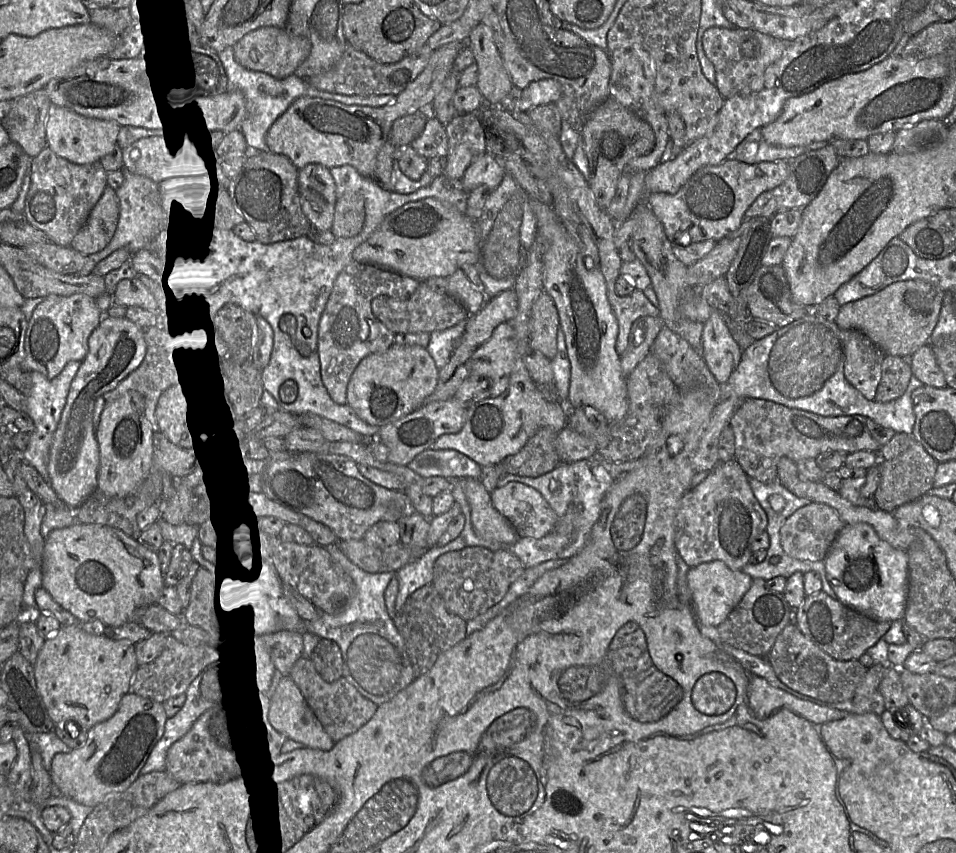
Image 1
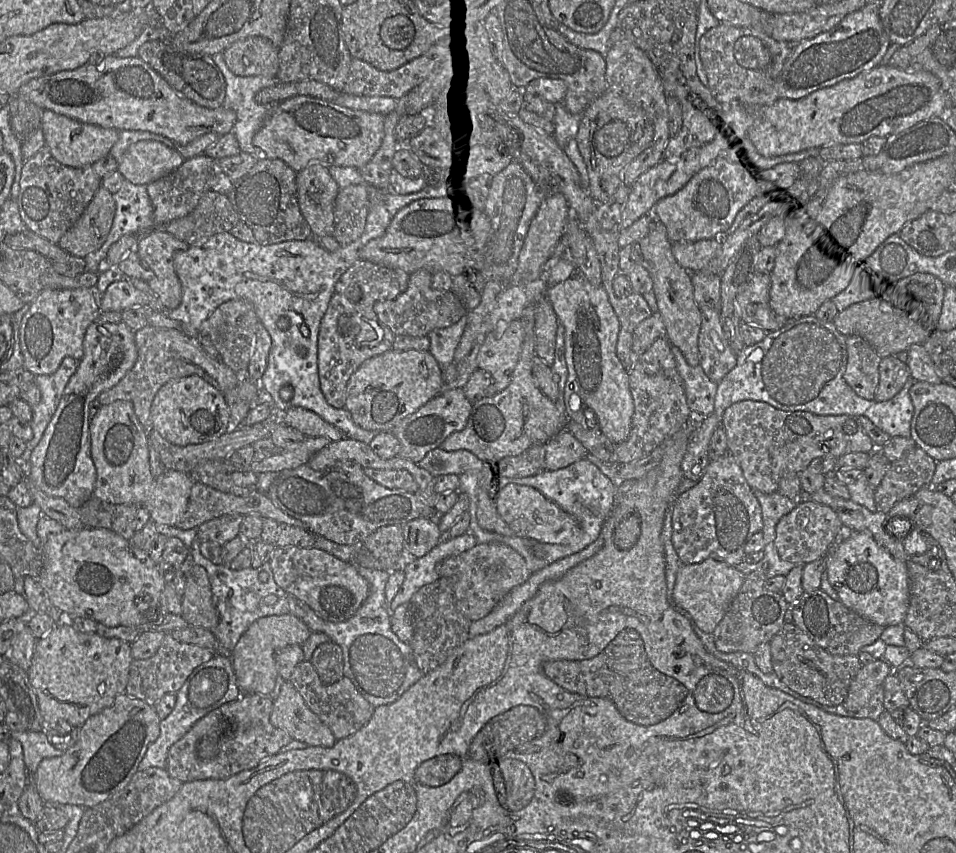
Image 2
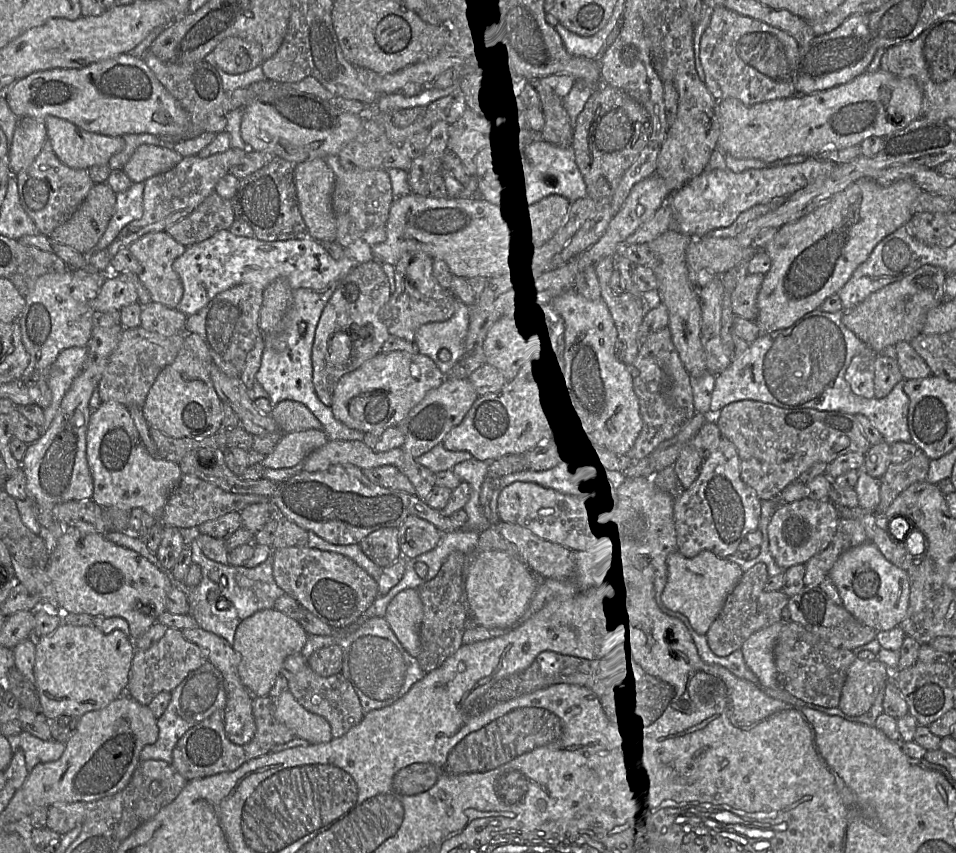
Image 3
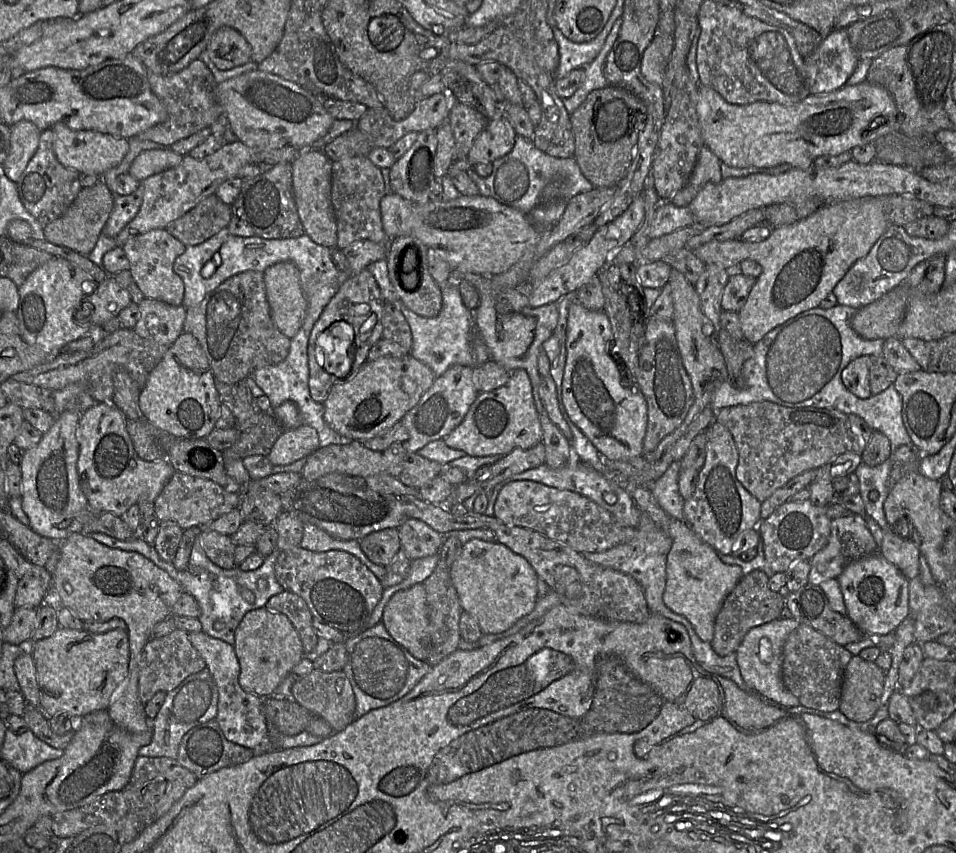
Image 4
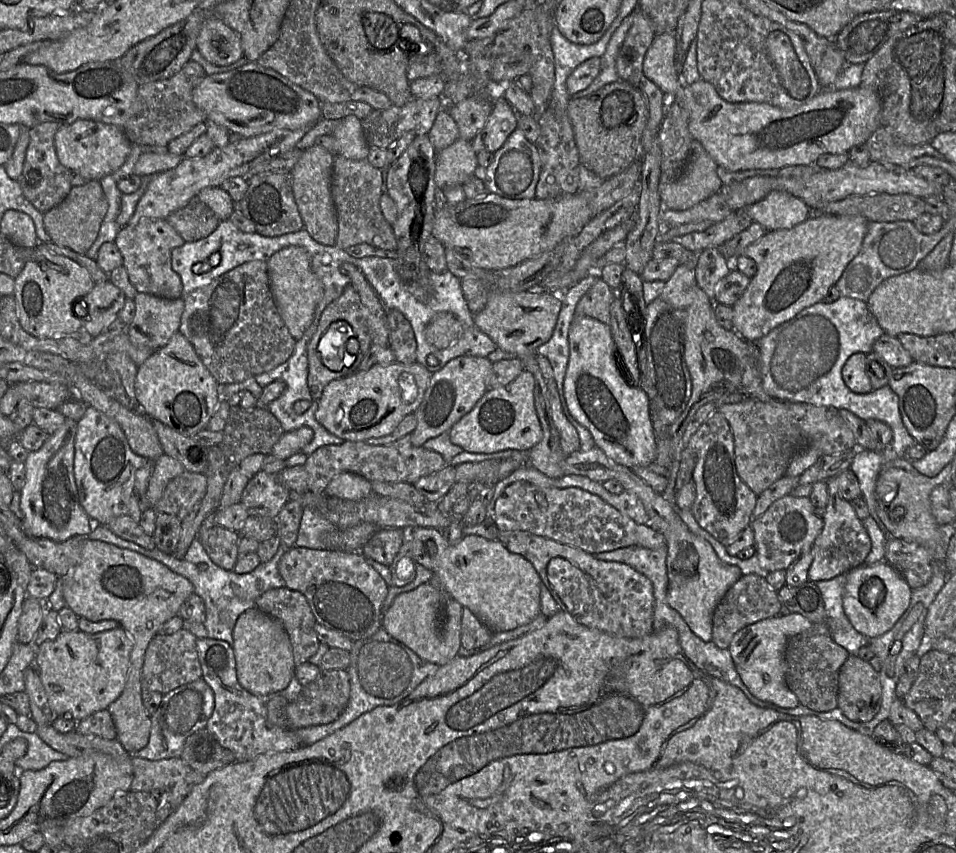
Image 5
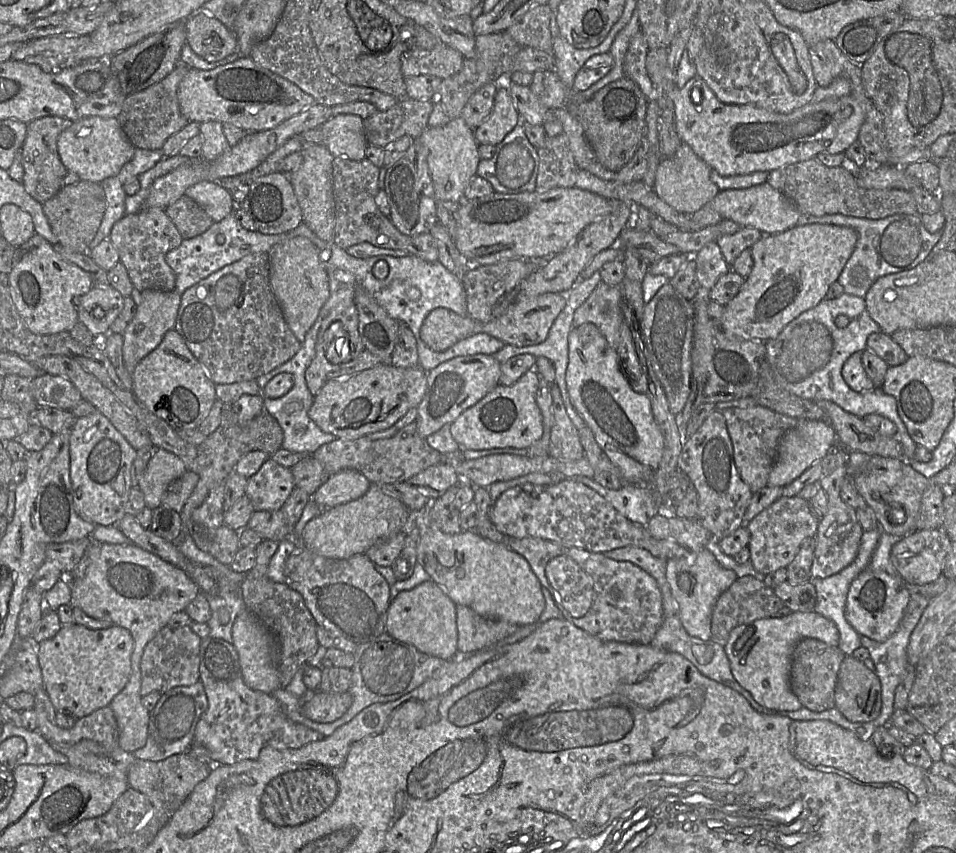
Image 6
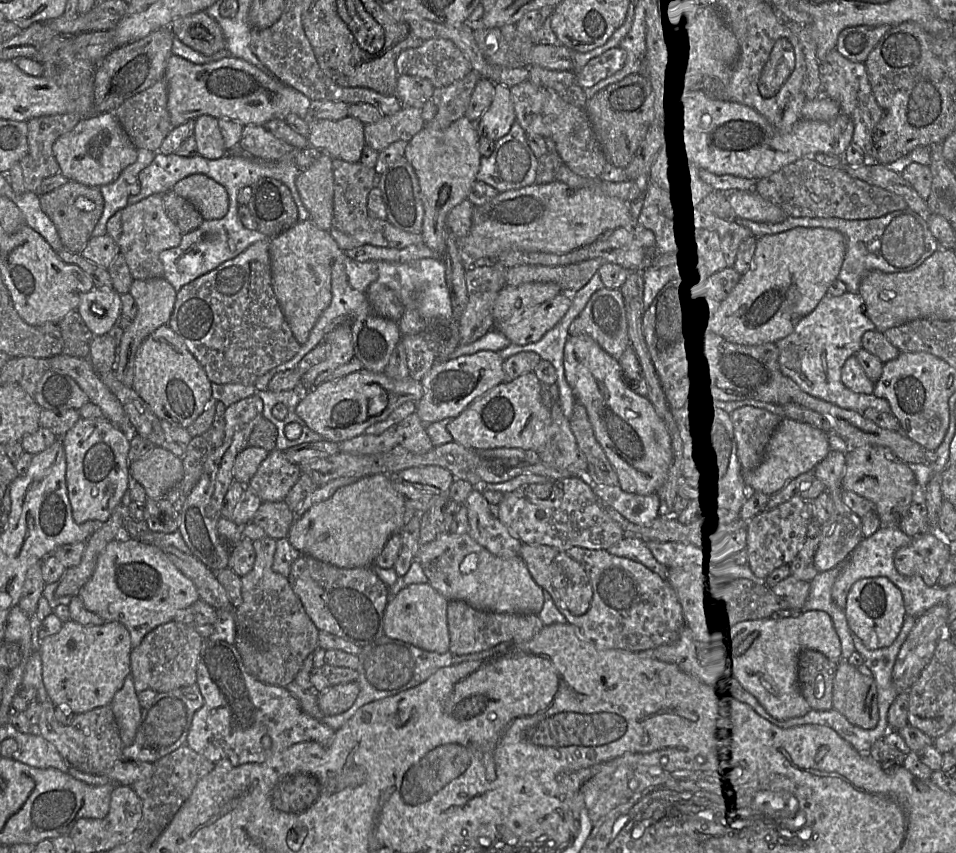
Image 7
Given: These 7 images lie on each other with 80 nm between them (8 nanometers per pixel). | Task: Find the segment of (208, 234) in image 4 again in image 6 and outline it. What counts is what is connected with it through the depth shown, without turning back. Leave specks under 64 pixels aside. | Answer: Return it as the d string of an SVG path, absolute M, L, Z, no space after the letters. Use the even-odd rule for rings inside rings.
M183 195L165 209L183 239L194 238L215 223L193 199Z

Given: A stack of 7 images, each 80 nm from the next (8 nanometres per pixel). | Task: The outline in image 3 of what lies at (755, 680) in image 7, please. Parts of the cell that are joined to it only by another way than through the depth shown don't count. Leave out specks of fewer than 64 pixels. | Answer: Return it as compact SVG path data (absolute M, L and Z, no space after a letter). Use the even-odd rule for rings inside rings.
M779 621L756 631L741 647L748 668L766 688L775 688L779 685L774 648L784 624L785 622Z

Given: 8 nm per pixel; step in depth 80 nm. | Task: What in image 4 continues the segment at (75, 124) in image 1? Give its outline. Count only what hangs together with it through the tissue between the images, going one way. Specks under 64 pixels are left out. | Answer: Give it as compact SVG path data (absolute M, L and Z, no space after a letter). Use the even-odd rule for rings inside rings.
M62 122L50 127L53 131L53 149L58 161L79 173L102 175L118 165L129 151L128 139L91 130L75 130Z

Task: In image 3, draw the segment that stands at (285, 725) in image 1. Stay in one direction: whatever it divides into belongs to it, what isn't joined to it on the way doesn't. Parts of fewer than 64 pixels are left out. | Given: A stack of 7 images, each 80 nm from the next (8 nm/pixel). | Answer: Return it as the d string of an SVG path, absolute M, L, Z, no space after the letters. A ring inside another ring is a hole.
M288 689L275 700L274 715L295 737L302 738L310 744L326 743L333 739L328 721L306 710Z

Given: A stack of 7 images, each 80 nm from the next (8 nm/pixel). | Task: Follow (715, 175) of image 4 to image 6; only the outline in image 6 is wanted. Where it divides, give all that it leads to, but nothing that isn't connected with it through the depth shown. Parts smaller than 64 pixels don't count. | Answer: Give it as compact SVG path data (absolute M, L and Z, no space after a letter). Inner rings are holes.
M682 143L675 154L662 158L657 168L654 191L668 205L681 213L693 214L710 202L720 191L710 179L712 168L686 143Z

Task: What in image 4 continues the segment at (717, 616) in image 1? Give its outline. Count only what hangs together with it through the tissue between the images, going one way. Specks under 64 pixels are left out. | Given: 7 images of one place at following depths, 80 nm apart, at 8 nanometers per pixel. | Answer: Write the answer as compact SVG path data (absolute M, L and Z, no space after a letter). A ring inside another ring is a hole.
M636 485L629 491L636 505L672 539L672 547L667 556L667 582L663 602L674 613L684 616L698 637L710 643L714 635L714 623L725 597L743 577L740 566L721 561L716 550L702 541L684 520L667 514L652 494L651 488Z

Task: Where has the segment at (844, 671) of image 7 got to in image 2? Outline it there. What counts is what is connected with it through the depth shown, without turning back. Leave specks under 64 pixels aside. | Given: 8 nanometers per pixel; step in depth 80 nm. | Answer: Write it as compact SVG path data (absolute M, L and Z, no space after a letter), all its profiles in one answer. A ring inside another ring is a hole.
M883 658L862 665L850 683L843 702L844 708L849 712L857 712L865 707L892 670L891 665Z

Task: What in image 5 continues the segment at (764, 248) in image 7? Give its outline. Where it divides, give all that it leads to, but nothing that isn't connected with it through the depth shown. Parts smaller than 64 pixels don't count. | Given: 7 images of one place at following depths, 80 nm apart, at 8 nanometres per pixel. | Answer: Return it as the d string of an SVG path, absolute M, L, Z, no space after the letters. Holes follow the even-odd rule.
M814 212L802 223L789 228L768 231L762 238L747 246L740 254L753 259L757 272L743 295L732 306L733 330L743 339L756 343L770 331L792 319L805 308L821 302L834 286L847 265L860 252L869 221L858 215L835 215Z

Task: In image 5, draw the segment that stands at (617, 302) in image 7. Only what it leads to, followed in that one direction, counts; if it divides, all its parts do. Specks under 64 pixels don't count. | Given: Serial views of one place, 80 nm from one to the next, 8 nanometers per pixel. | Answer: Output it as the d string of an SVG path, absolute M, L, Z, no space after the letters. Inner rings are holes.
M598 277L576 305L574 317L588 316L610 324L610 305L618 294Z

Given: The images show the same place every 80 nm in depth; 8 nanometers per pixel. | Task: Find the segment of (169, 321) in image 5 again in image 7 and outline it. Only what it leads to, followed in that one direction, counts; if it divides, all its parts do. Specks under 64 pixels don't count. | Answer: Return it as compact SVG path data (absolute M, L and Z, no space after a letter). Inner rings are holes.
M157 277L134 279L129 292L137 304L137 313L130 325L123 329L123 335L117 346L115 375L121 383L132 387L137 350L142 342L158 327L168 324L174 309L177 291L164 277Z

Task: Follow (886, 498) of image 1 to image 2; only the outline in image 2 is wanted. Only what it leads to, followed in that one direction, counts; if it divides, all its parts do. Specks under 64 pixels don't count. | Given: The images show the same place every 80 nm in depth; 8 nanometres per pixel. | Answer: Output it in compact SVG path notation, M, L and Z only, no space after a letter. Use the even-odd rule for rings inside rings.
M918 446L899 460L891 462L875 490L876 512L888 513L899 501L932 486L936 462Z

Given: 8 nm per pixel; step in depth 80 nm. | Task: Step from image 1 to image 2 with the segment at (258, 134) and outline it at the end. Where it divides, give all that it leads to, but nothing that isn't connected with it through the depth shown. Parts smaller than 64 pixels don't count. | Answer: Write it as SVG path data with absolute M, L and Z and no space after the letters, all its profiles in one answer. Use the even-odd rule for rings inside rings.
M223 51L212 55L212 59L225 78L226 99L223 103L223 107L236 112L236 122L231 132L235 135L239 143L240 151L255 156L261 156L261 153L253 144L253 138L268 118L273 105L260 104L256 101L255 96L262 89L273 86L278 80L276 78L268 78L264 76L235 75L228 68L223 57Z

